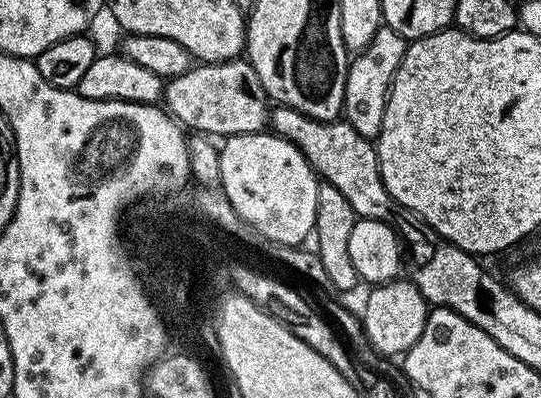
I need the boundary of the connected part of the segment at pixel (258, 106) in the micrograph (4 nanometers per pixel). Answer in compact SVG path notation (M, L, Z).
M245 58L205 62L169 78L164 87L168 111L181 126L203 135L260 133L268 125L268 98L252 64Z

